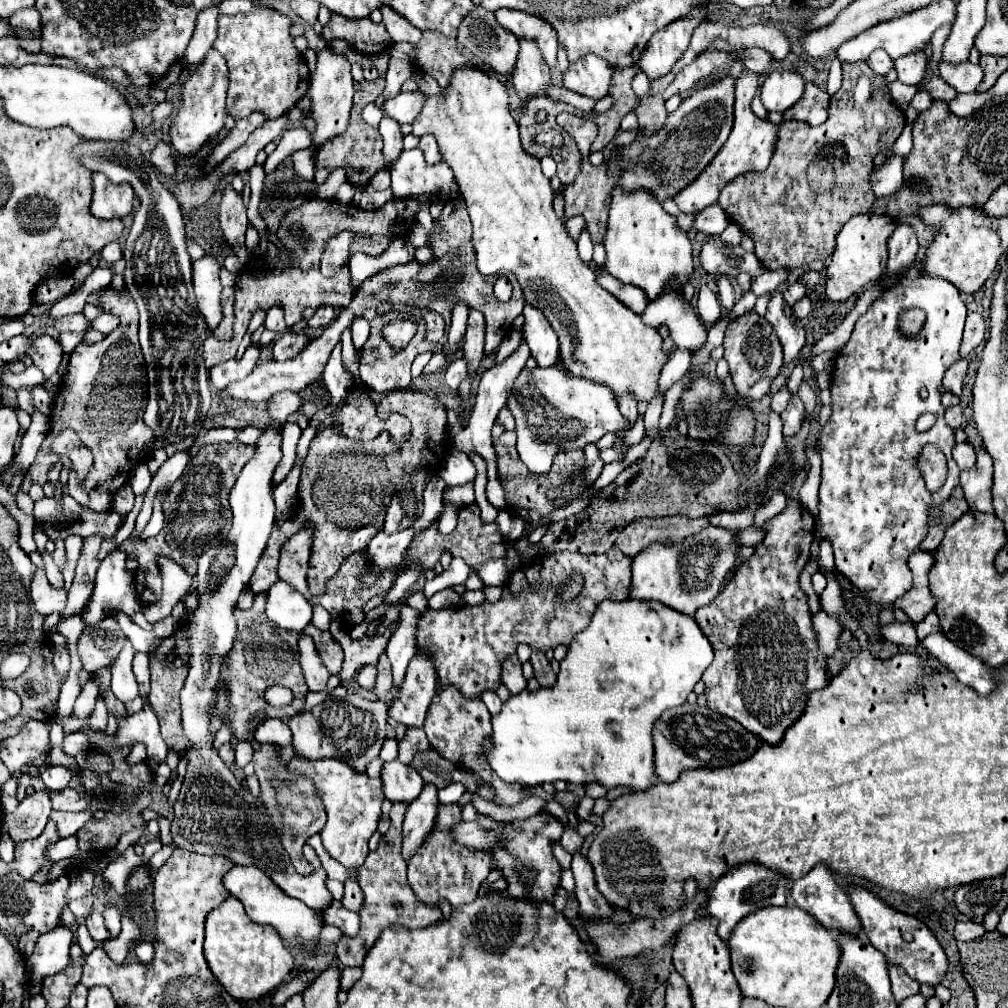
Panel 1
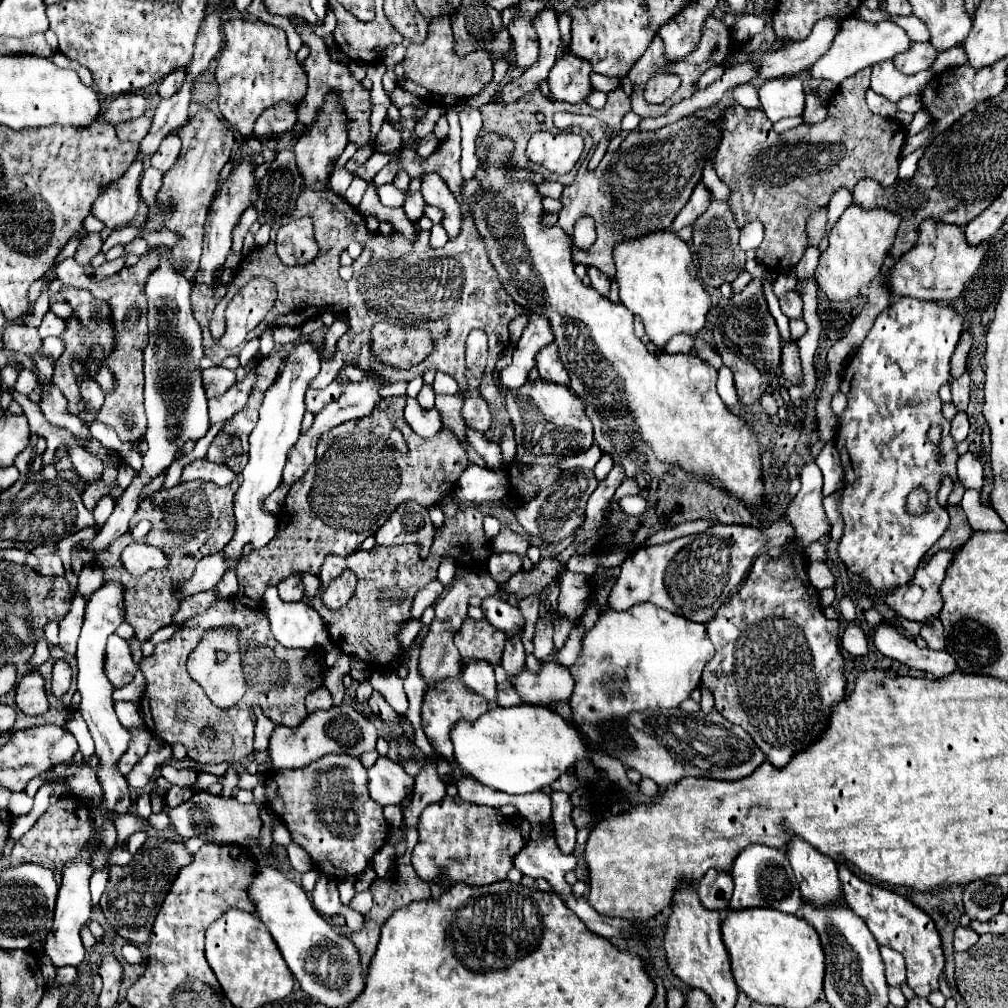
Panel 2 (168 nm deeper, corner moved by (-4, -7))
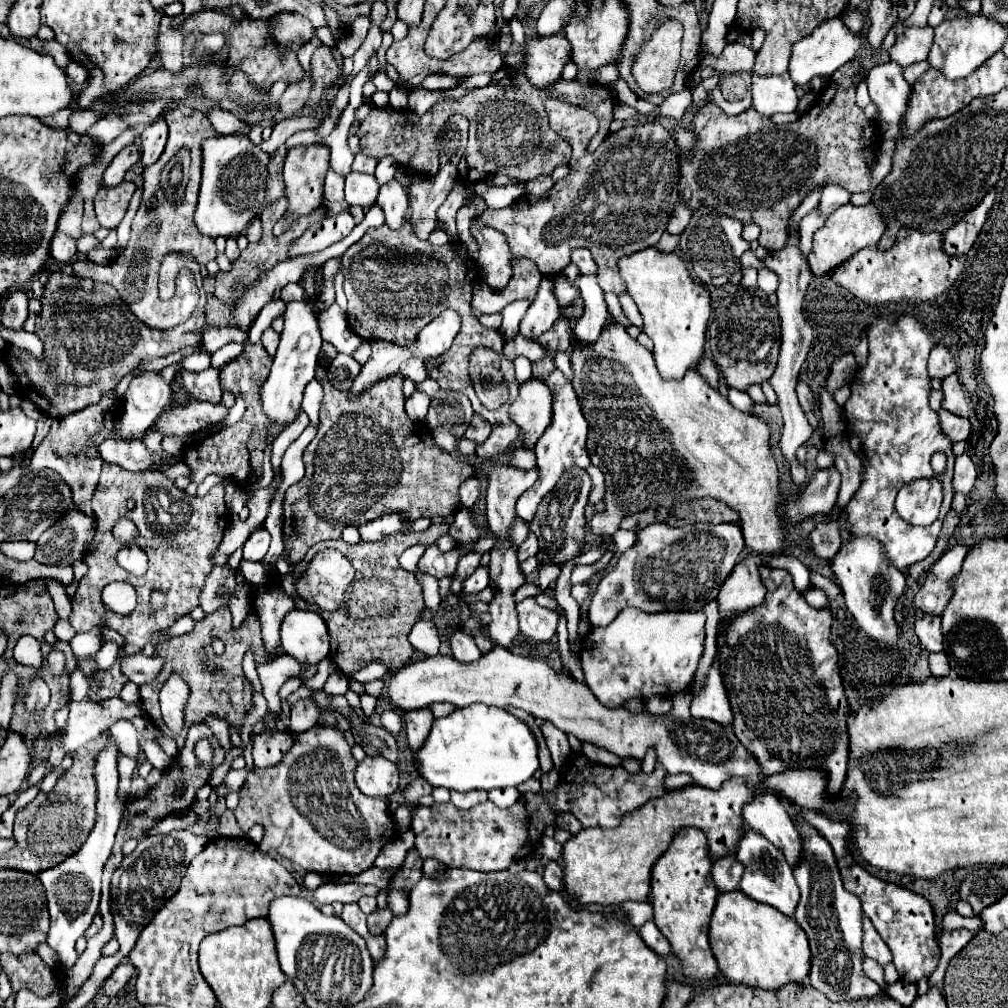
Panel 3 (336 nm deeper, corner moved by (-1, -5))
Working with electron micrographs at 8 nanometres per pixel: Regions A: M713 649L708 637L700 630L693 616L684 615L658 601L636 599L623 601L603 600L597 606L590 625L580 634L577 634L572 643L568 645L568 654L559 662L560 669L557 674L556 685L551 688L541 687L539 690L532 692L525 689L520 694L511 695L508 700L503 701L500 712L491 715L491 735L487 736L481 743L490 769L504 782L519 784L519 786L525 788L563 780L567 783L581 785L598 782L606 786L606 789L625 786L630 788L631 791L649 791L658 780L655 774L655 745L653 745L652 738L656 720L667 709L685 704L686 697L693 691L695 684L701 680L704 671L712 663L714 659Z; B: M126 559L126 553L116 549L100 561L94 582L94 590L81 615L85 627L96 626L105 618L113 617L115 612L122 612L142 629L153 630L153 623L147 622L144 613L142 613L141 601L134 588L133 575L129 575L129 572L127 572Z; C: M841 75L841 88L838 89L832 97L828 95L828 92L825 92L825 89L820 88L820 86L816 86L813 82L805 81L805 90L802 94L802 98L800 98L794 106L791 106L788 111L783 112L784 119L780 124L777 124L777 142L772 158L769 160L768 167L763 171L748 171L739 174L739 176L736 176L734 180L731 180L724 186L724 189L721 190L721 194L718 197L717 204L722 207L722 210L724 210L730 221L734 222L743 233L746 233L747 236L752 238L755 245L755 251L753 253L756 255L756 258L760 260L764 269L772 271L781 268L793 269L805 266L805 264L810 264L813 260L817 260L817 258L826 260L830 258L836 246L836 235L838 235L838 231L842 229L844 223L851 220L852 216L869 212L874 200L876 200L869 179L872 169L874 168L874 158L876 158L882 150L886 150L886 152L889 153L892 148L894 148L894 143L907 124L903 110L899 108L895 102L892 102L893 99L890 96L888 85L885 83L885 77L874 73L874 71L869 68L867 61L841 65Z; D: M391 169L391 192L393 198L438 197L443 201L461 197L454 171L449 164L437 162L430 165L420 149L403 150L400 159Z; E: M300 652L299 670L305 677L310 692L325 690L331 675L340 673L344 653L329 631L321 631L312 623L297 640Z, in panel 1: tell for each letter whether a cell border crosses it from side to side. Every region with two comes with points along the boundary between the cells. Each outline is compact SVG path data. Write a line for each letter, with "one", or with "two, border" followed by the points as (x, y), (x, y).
A: one
B: one
C: two, border (830, 96), (826, 118), (821, 123), (812, 125), (796, 119), (783, 121)
D: one
E: two, border (303, 632), (312, 639), (321, 663), (331, 674)

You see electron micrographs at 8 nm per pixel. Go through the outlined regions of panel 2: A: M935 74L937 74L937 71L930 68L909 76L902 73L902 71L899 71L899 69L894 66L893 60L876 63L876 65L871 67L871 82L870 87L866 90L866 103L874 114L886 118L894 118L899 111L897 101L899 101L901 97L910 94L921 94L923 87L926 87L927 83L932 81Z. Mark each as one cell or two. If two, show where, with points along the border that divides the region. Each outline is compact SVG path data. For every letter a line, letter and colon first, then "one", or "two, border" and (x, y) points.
A: two, border (869, 87), (883, 94), (896, 102)

